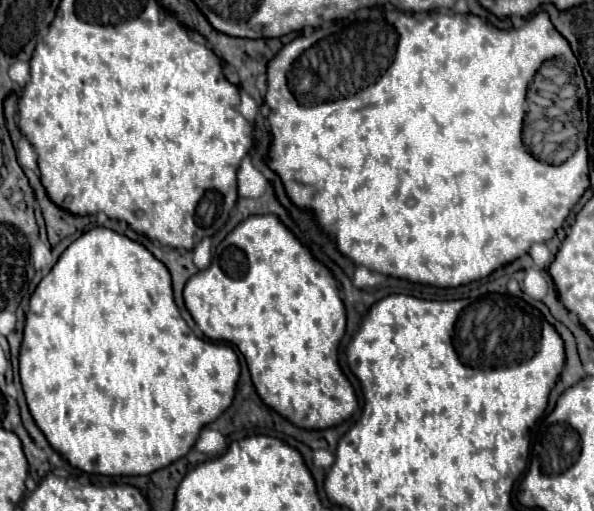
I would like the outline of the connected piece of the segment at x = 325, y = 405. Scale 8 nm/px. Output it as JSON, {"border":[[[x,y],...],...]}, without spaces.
{"border":[[[275,214],[249,216],[229,232],[217,246],[211,266],[187,280],[183,298],[205,336],[239,348],[247,360],[251,380],[261,400],[295,426],[317,430],[331,428],[355,412],[357,396],[339,366],[337,352],[347,324],[347,312],[339,296],[337,280]]]}

